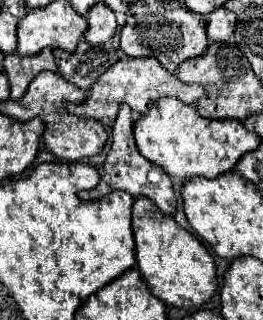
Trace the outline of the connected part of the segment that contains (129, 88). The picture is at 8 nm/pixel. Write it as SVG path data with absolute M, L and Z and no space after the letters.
M122 57L94 81L94 85L88 89L88 97L84 103L68 103L68 113L90 119L114 119L120 103L130 105L130 109L138 113L148 113L150 105L162 95L178 97L184 103L194 103L204 93L206 91L202 85L182 83L174 73L166 71L154 57Z

